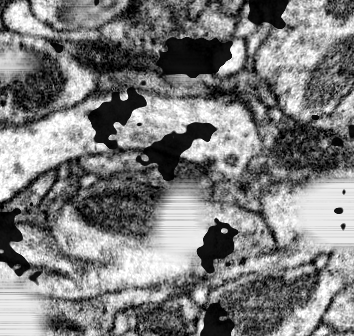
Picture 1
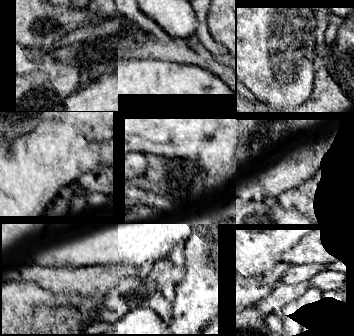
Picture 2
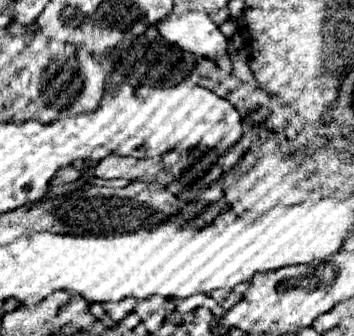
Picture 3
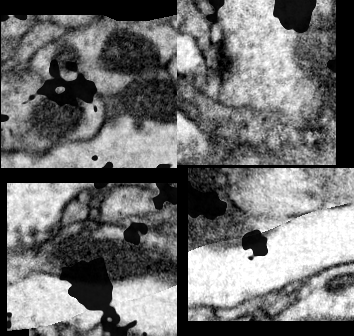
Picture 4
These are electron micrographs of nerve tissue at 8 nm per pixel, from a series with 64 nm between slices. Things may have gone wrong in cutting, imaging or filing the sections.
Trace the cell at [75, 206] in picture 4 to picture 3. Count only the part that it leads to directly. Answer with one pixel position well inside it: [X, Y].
[67, 174]

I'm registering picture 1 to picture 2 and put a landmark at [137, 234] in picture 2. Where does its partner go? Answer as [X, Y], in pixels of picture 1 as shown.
[159, 267]

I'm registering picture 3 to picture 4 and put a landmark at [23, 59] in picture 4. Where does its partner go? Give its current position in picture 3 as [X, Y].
[34, 13]

